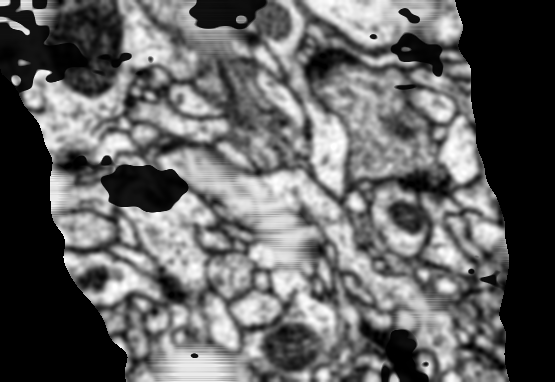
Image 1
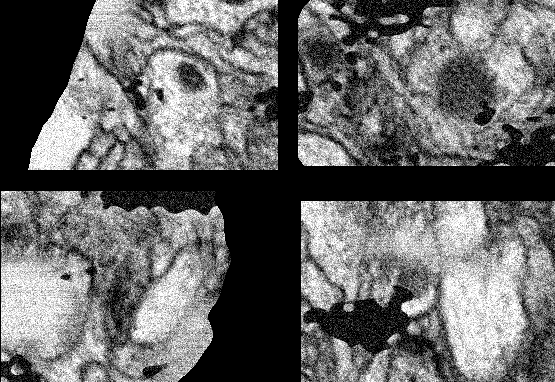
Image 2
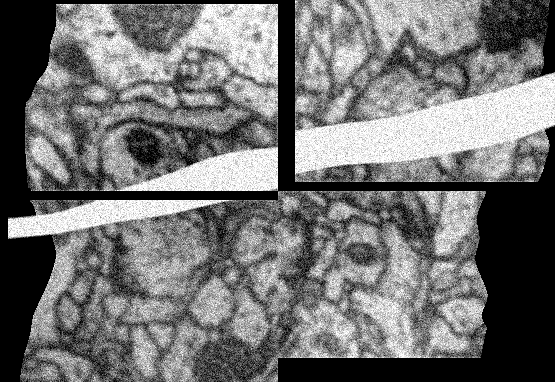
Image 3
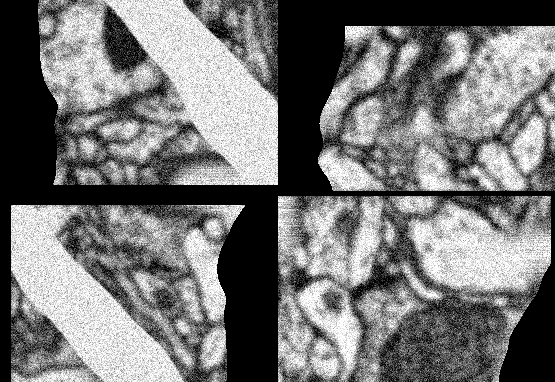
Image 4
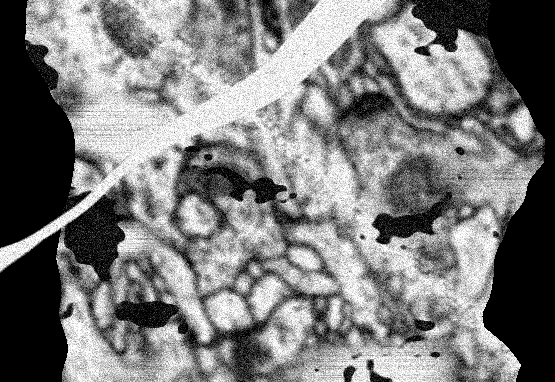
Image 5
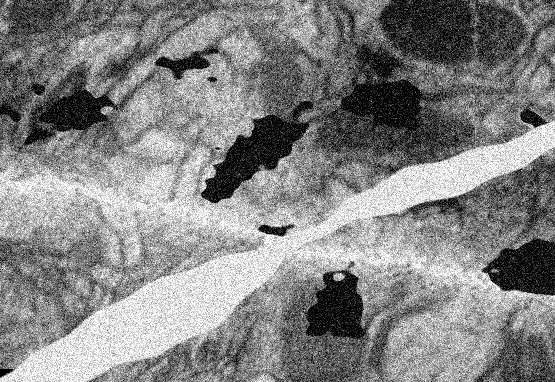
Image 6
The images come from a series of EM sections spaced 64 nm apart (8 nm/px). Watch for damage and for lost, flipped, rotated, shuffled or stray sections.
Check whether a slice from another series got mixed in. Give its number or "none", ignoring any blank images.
none

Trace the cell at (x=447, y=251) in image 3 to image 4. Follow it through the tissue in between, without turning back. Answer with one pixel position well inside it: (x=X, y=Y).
(x=212, y=265)

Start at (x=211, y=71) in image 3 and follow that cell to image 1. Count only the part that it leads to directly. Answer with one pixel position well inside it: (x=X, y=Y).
(x=159, y=77)

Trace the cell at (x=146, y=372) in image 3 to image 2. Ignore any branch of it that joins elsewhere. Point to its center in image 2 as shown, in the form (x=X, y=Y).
(x=183, y=107)

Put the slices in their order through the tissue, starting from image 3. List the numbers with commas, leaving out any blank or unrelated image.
3, 2, 1, 5, 6, 4

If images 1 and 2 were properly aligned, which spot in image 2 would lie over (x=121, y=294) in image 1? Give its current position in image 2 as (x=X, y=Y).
(x=117, y=125)

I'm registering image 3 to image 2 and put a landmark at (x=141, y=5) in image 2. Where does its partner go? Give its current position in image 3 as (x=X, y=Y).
(x=72, y=93)

